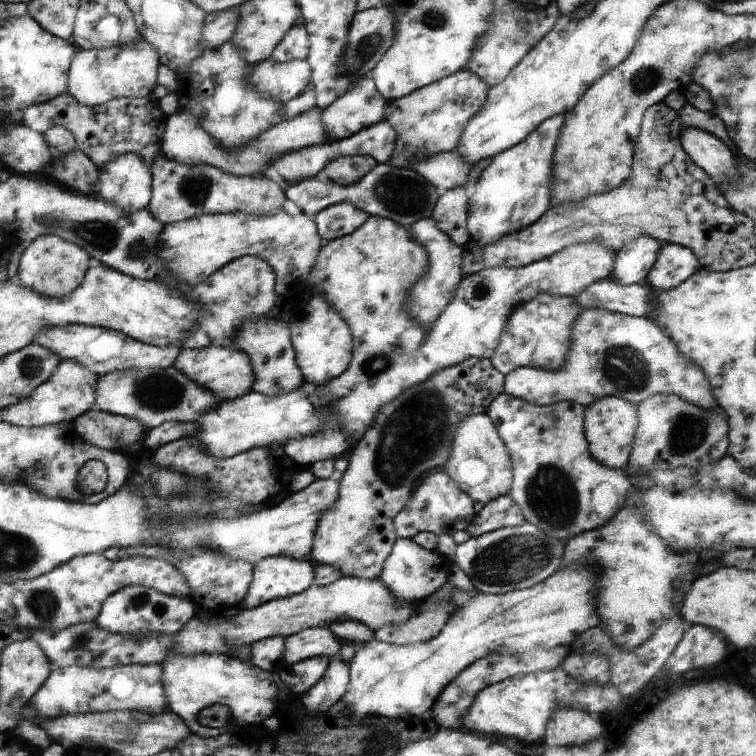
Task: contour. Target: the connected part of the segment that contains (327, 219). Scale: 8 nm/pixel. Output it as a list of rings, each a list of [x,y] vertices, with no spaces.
[[[340,202],[316,214],[315,223],[324,242],[327,242],[358,230],[368,217],[366,212],[356,209],[354,204]]]

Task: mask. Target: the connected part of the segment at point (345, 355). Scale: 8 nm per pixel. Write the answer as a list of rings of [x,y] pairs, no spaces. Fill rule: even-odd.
[[[313,294],[308,304],[296,315],[290,326],[291,340],[295,346],[295,357],[303,373],[306,383],[323,386],[333,378],[338,378],[348,368],[354,356],[354,339],[351,327],[336,310],[336,306],[328,304],[328,298]]]

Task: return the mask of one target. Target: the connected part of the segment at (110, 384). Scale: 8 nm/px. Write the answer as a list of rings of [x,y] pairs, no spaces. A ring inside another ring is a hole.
[[[175,366],[164,370],[128,369],[99,375],[96,381],[96,408],[100,411],[120,415],[142,422],[147,429],[163,425],[164,422],[193,422],[202,414],[212,410],[220,398],[216,398],[208,388],[198,386],[187,374]]]

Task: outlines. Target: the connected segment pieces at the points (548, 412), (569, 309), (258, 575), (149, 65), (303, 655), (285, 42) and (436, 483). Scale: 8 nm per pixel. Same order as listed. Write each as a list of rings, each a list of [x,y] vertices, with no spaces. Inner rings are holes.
[[[504,392],[492,401],[486,415],[498,427],[511,455],[514,480],[509,495],[522,507],[526,521],[565,541],[602,526],[590,506],[592,488],[610,482],[614,488],[626,490],[630,480],[622,469],[608,468],[591,454],[582,404],[564,401],[538,406]]]
[[[540,293],[530,302],[515,307],[515,313],[508,318],[507,328],[500,334],[496,352],[489,358],[490,362],[503,375],[522,367],[560,370],[572,352],[572,333],[583,309],[575,298],[548,293]]]
[[[270,556],[254,568],[254,581],[247,598],[238,605],[240,610],[253,609],[267,602],[294,597],[315,583],[314,566],[304,558]]]
[[[144,39],[134,46],[80,49],[76,53],[76,62],[72,62],[72,86],[68,86],[68,94],[84,106],[100,106],[114,98],[150,96],[158,84],[159,64],[159,54]]]
[[[327,626],[307,628],[285,639],[282,660],[288,664],[296,664],[314,657],[332,659],[339,654],[343,646],[335,633]]]
[[[301,17],[296,26],[287,33],[271,54],[274,62],[288,62],[288,60],[304,60],[310,53],[310,35],[304,26],[304,18]]]
[[[433,471],[420,483],[418,490],[412,494],[412,502],[404,508],[404,514],[396,518],[396,530],[400,530],[400,538],[414,538],[419,532],[431,532],[453,535],[457,530],[467,530],[478,511],[478,506],[462,492],[460,487],[444,472]]]

